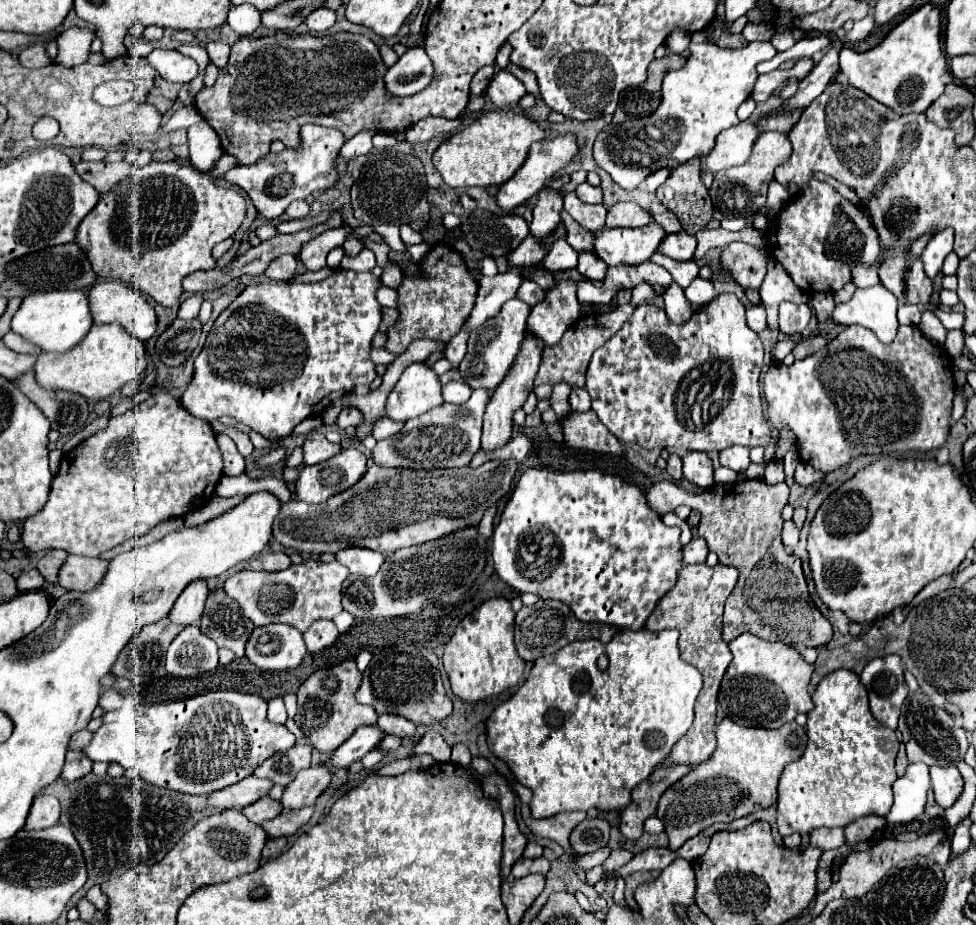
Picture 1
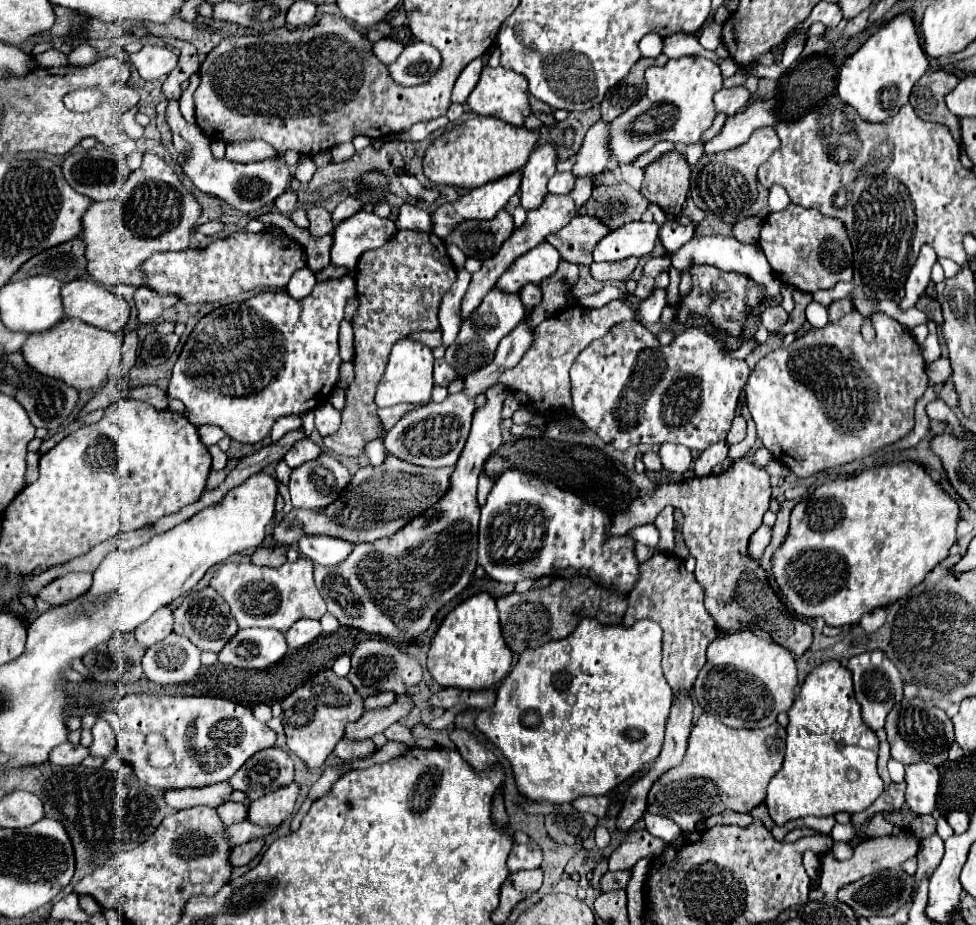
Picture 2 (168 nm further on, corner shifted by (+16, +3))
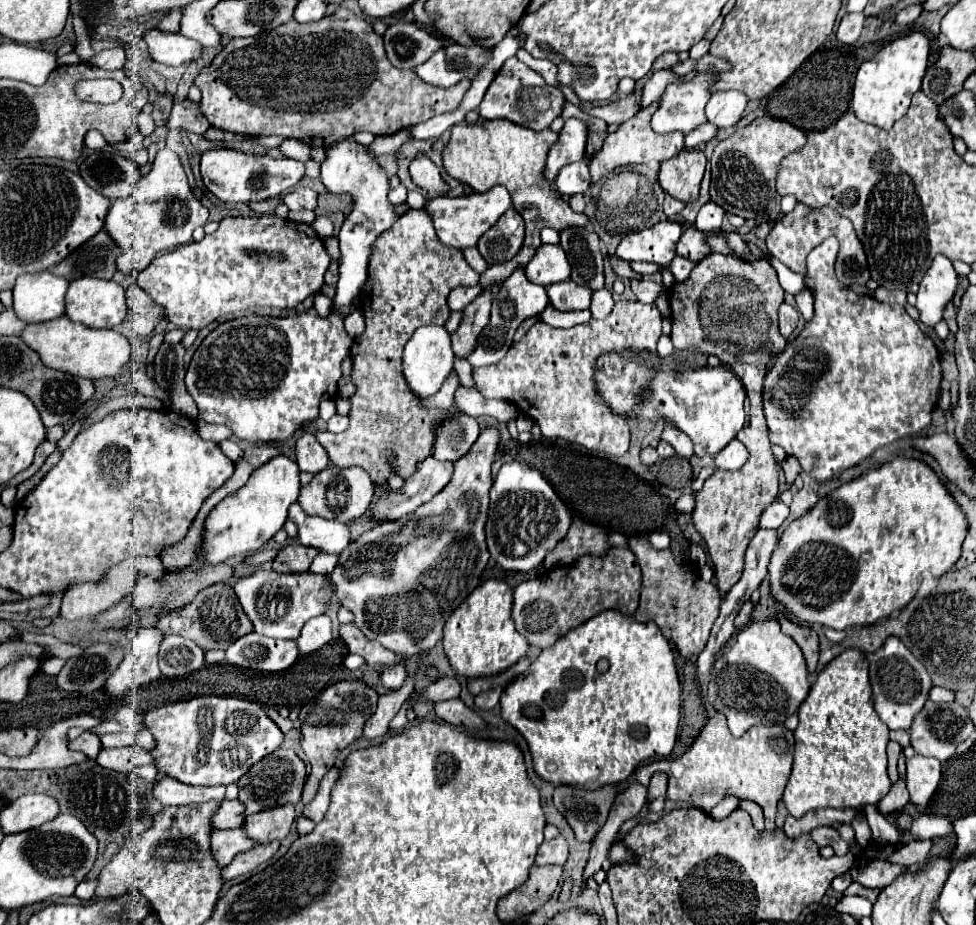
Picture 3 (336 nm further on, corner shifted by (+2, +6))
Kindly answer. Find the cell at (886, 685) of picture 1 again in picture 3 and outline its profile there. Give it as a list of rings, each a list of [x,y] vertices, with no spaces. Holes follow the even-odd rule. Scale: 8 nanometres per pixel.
[[[888,637],[878,651],[866,653],[866,659],[870,663],[870,685],[878,717],[890,729],[910,729],[912,717],[924,707],[928,699],[928,691],[932,687],[930,675],[898,637]]]

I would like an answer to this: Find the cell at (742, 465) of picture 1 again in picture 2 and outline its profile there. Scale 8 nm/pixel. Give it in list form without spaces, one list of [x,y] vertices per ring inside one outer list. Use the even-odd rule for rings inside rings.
[[[716,442],[716,444],[712,444],[710,448],[706,448],[706,450],[698,456],[698,460],[696,460],[696,464],[694,464],[696,476],[708,476],[710,470],[712,470],[716,464],[724,462],[726,456],[728,456],[728,444],[726,444],[726,442]]]

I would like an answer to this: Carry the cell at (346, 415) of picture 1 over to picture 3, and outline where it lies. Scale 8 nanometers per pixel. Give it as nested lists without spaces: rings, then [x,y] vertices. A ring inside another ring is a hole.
[[[336,413],[336,415],[328,421],[328,431],[330,431],[330,433],[342,433],[342,431],[346,431],[348,421],[350,421],[348,415],[338,415],[338,413]]]

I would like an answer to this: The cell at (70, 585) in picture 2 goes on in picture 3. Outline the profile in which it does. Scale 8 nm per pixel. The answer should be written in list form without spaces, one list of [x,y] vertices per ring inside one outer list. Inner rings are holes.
[[[130,557],[126,561],[122,561],[120,565],[114,565],[110,571],[106,571],[102,575],[102,579],[98,579],[98,583],[76,583],[74,587],[70,587],[64,593],[62,599],[62,609],[60,615],[68,621],[82,621],[82,619],[90,619],[94,615],[98,615],[98,611],[104,611],[108,607],[112,607],[114,603],[118,603],[122,597],[132,593],[132,587],[139,577],[148,576],[152,579],[160,579],[166,570],[158,557]]]

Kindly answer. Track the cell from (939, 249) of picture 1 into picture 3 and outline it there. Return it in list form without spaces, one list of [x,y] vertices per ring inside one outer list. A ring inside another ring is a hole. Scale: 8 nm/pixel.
[[[936,255],[916,293],[916,309],[920,311],[920,321],[924,325],[934,327],[942,319],[944,305],[954,297],[956,285],[958,277],[950,259],[946,259],[944,255]]]

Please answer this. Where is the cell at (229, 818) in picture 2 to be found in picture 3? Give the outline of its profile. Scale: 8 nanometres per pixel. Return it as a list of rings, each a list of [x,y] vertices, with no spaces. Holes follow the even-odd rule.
[[[222,801],[218,813],[214,815],[212,823],[216,829],[238,829],[242,827],[242,823],[246,821],[246,813],[244,813],[246,807],[242,807],[242,803],[236,801]]]

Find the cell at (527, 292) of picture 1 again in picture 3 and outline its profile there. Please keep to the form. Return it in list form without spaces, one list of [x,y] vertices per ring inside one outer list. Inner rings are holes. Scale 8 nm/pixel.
[[[562,281],[546,287],[550,305],[558,311],[580,311],[590,307],[592,291],[588,287],[578,287],[574,281]]]

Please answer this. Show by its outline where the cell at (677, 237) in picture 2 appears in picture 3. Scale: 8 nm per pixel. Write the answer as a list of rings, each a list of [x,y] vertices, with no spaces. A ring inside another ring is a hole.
[[[710,201],[700,209],[700,213],[694,221],[694,227],[702,233],[712,233],[712,231],[718,231],[722,227],[722,219],[724,219],[722,207],[718,207],[714,201]]]

